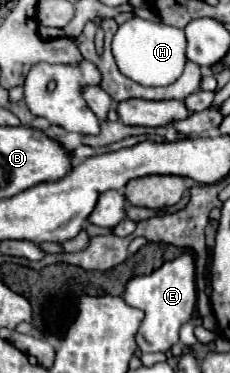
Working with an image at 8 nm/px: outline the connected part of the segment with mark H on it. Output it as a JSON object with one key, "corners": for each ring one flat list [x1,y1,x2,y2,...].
{"corners":[[135,16,119,26,119,30,113,36,111,48,113,48,113,56,115,56,115,62,121,70,121,74,141,86,173,84,183,74,183,68,187,62,187,56,185,56,187,40,185,40,183,30,179,30,175,26,167,26,163,22,143,20,139,16]]}

